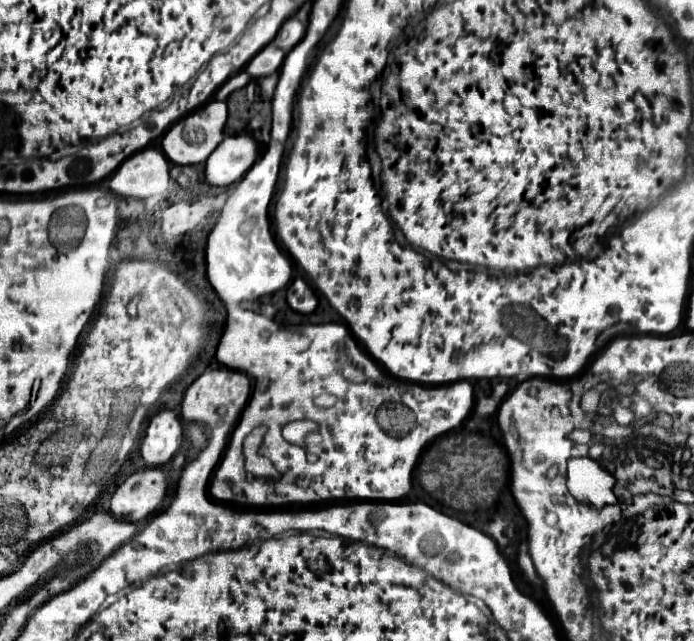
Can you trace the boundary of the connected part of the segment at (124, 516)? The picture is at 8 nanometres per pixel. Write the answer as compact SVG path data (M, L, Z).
M160 467L136 471L112 495L110 511L122 521L138 523L156 511L166 491L168 479Z

